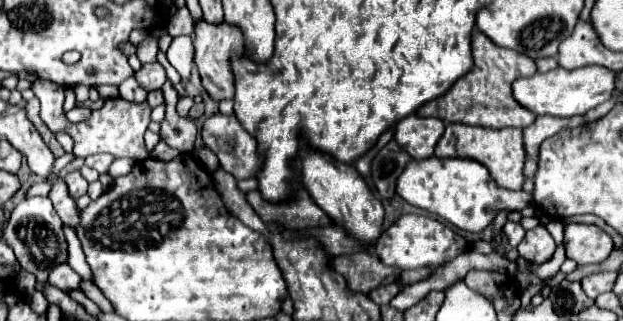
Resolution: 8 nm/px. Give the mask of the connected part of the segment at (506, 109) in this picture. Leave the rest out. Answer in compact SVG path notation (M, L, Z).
M478 29L472 31L472 51L476 51L476 65L474 69L464 75L444 97L424 105L418 115L422 117L440 117L450 123L464 123L464 125L478 125L490 129L504 129L504 127L528 127L534 123L536 115L530 113L526 107L516 103L512 97L512 83L518 77L530 77L536 73L536 63L512 49L504 49L494 45L484 33Z

